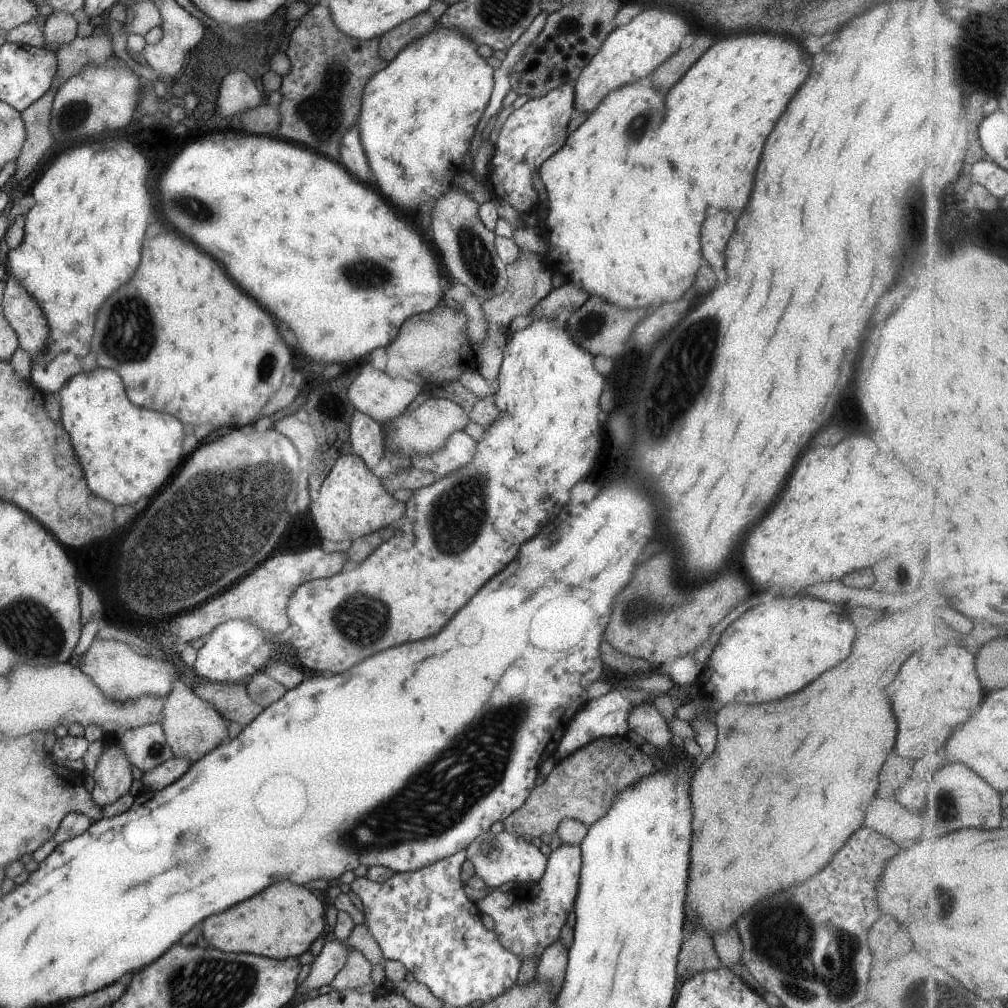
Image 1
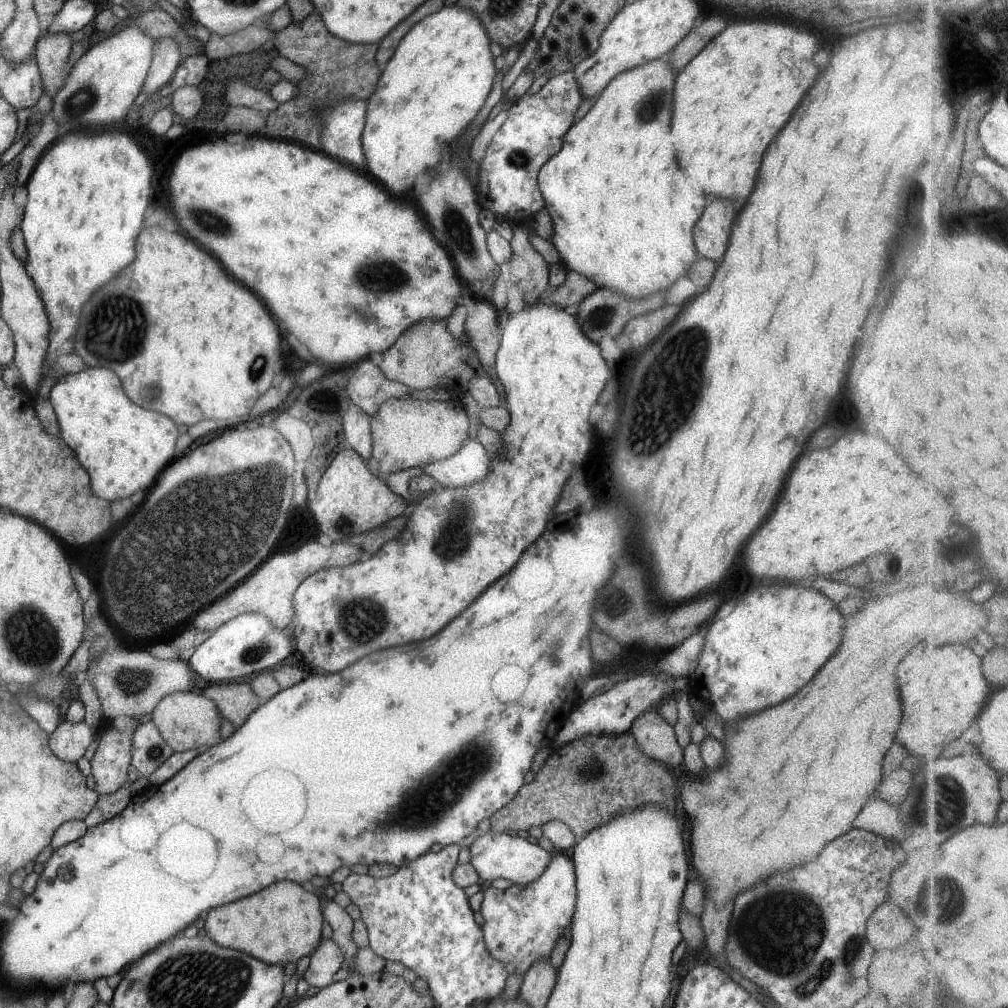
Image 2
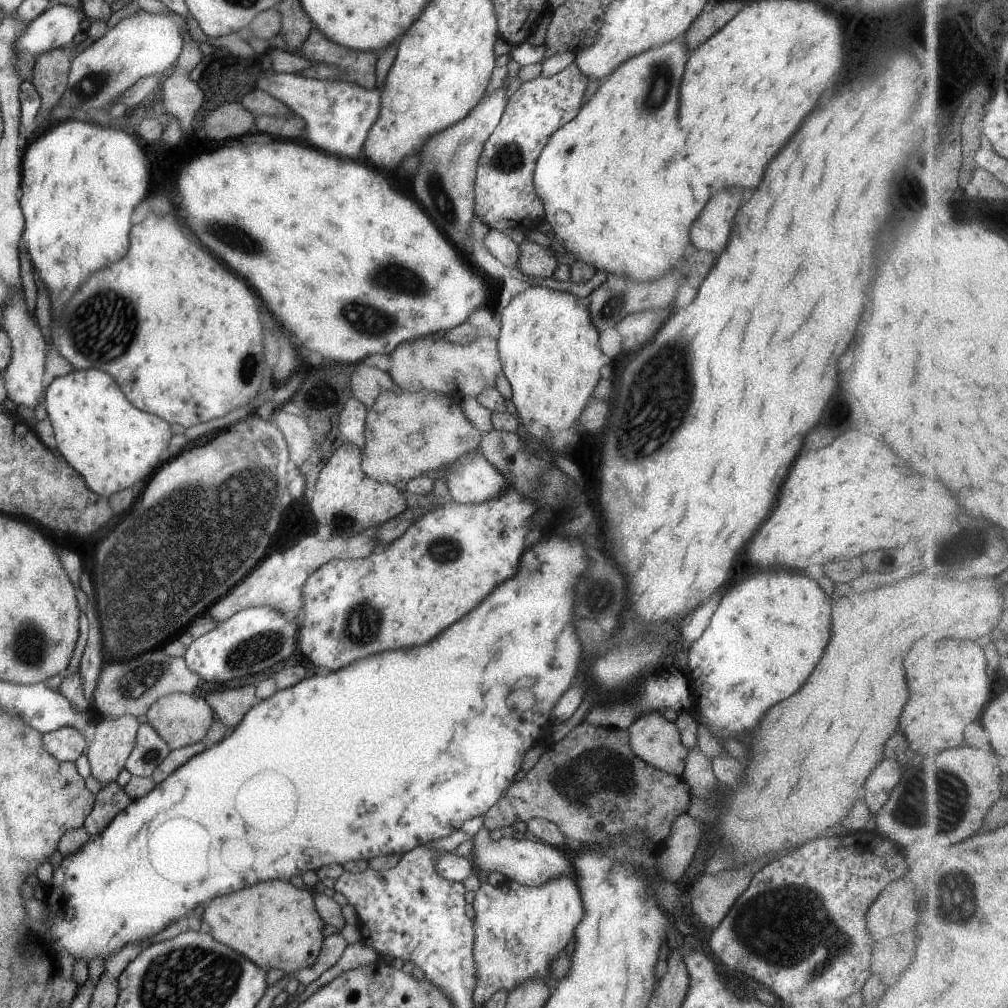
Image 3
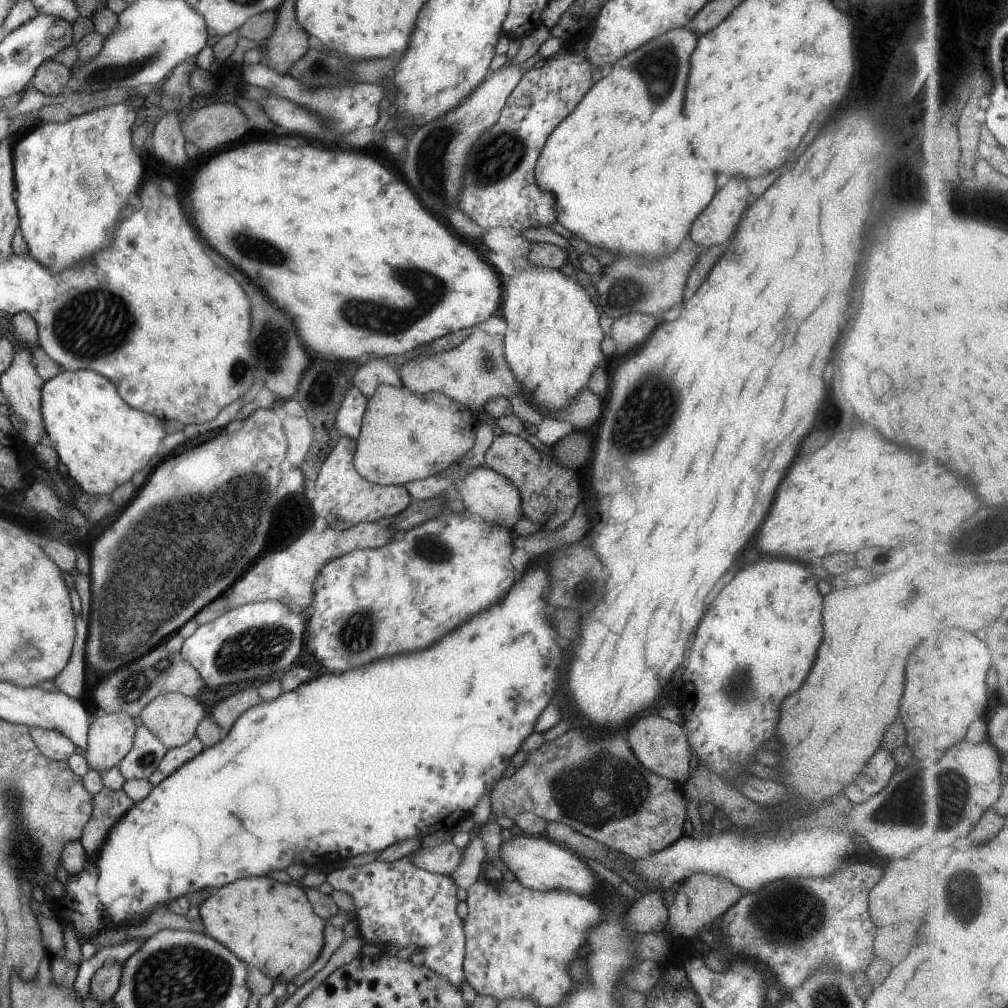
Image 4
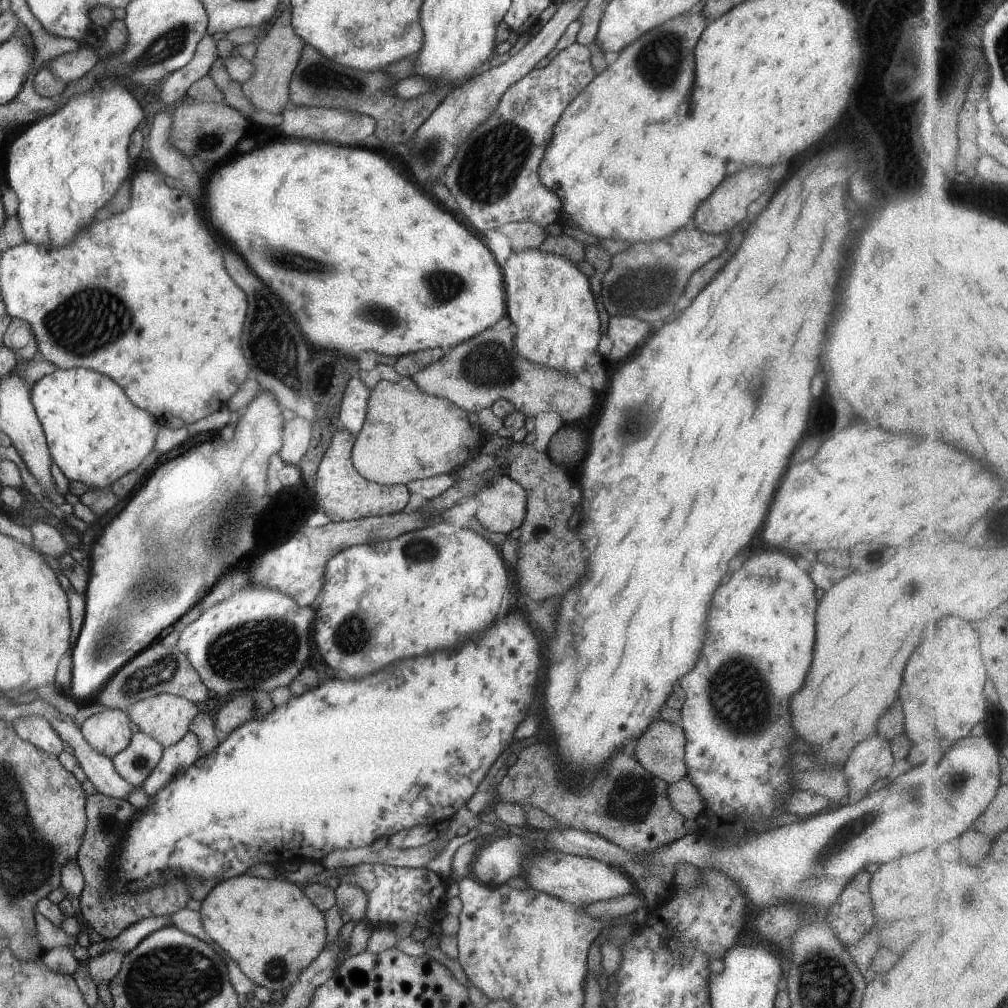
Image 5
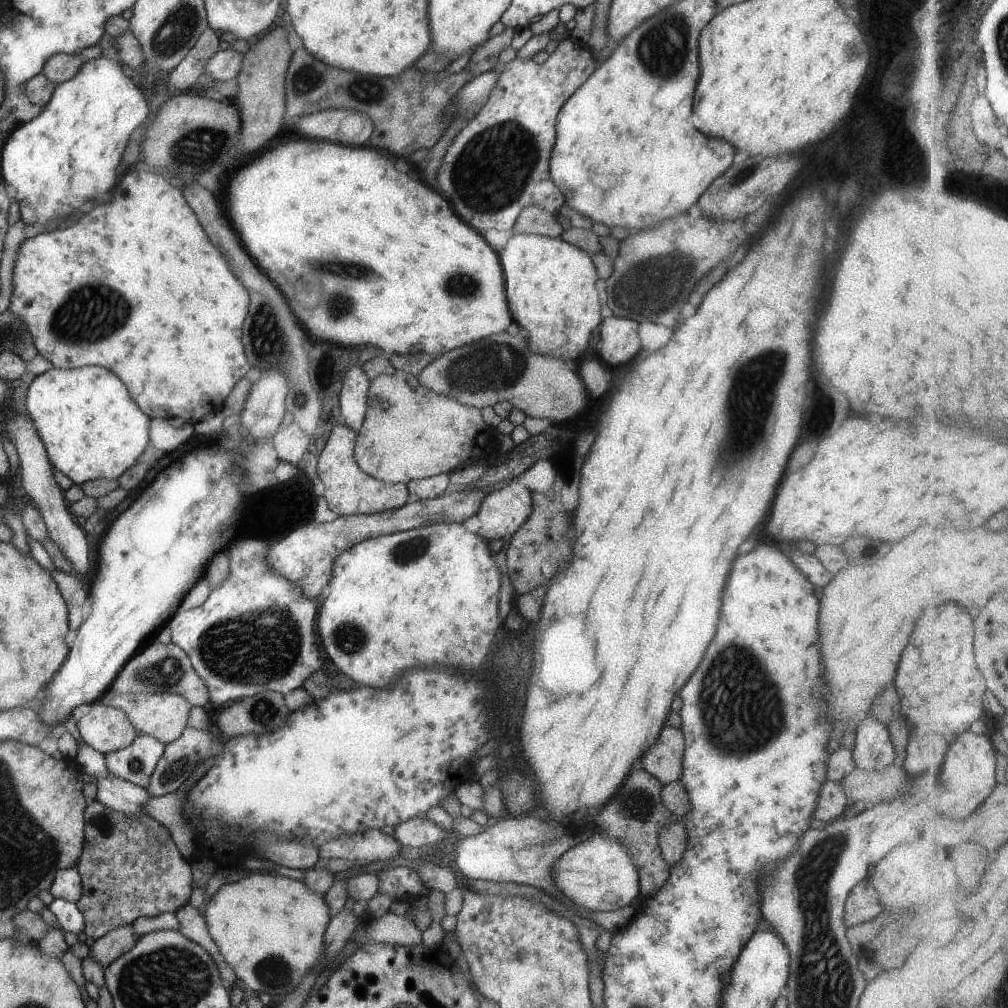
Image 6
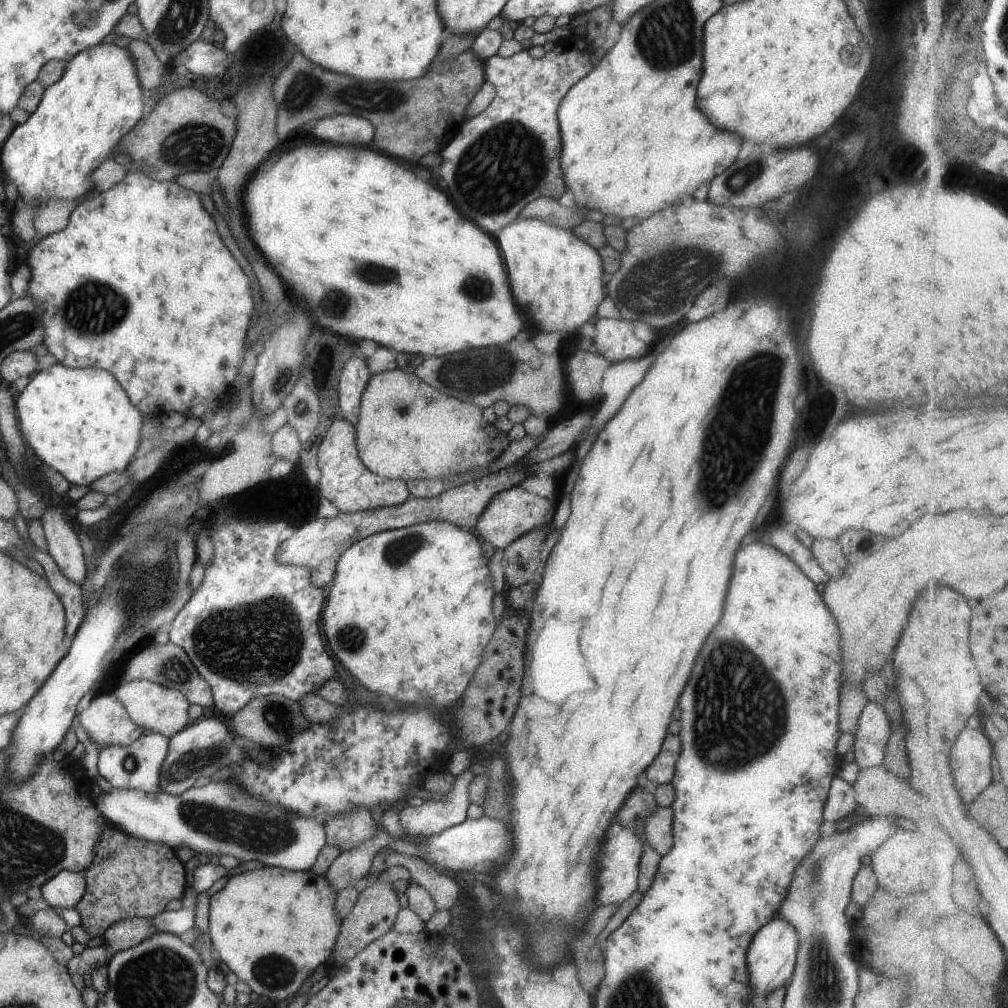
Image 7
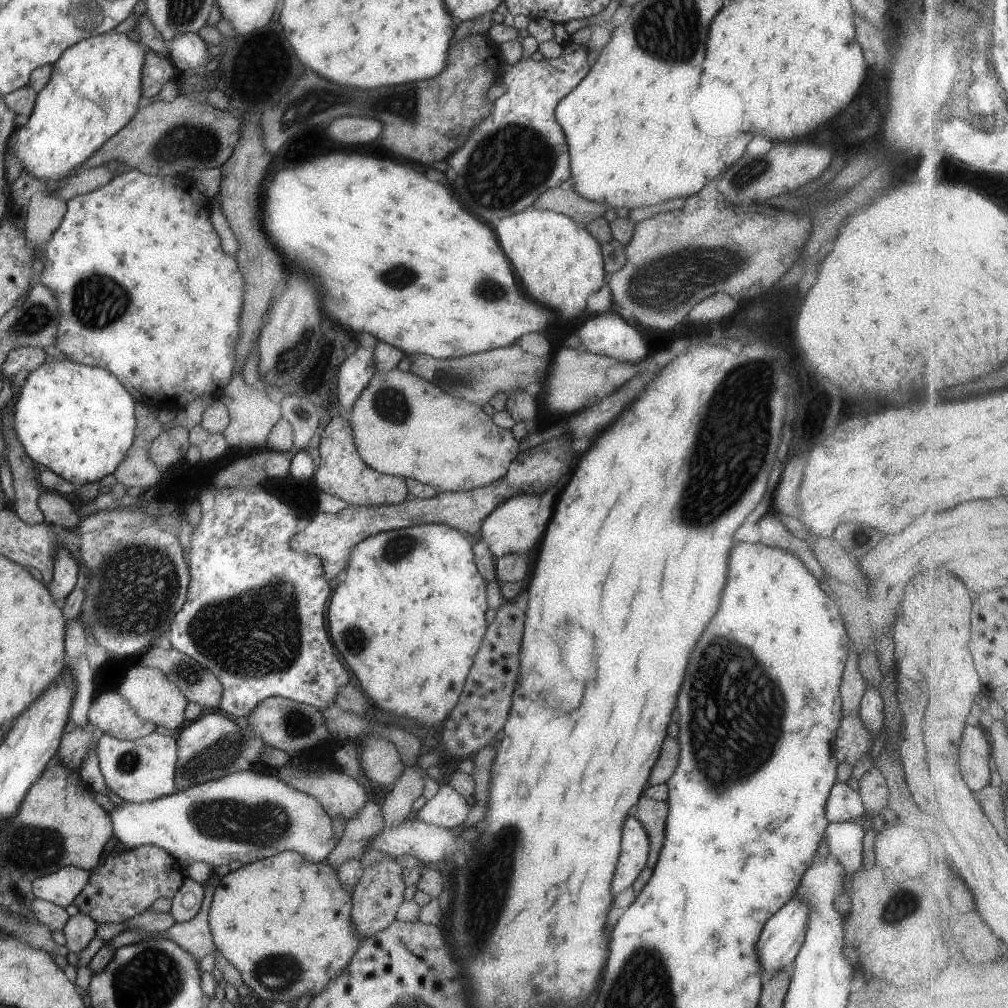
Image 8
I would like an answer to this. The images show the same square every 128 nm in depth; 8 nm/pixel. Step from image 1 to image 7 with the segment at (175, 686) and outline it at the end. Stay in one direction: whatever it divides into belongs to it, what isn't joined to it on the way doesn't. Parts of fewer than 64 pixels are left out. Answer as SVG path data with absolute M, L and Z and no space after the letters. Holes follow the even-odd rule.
M145 679L132 680L117 685L113 690L115 690L111 692L113 698L125 707L129 719L142 729L152 730L154 733L159 733L170 739L189 724L187 716L189 704L178 690L150 683Z

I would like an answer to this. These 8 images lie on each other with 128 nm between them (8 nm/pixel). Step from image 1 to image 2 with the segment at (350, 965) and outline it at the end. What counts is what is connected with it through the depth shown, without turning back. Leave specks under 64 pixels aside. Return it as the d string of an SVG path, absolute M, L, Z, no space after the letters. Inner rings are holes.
M332 899L321 908L321 916L331 926L332 934L330 940L333 940L339 946L341 952L343 952L343 964L333 974L332 980L334 982L345 980L349 974L354 974L352 970L349 970L349 964L351 964L351 960L353 960L355 952L357 952L357 947L351 942L353 921L349 914L341 906L335 904Z

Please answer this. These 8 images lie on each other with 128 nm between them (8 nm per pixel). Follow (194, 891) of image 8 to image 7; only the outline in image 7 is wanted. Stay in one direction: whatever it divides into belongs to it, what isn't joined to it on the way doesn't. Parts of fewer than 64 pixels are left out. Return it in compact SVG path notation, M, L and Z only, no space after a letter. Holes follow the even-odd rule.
M187 887L179 899L182 903L181 910L161 911L151 918L151 926L156 931L174 935L183 934L185 930L195 927L193 920L195 897L196 894L192 891L192 887Z

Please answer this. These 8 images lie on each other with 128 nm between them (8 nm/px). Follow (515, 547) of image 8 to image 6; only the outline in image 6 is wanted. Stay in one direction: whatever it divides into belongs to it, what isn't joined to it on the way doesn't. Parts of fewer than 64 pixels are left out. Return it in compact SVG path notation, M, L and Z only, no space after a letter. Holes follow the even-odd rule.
M519 482L500 484L492 490L488 490L481 502L481 507L476 513L480 523L476 534L487 543L492 540L505 542L519 530L531 512L533 512L531 494L523 484Z

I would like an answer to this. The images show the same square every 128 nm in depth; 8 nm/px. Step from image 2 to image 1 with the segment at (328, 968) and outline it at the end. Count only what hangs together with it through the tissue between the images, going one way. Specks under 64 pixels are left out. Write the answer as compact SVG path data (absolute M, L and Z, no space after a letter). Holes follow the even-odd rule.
M330 941L322 946L320 953L311 962L310 973L303 980L299 991L307 994L320 986L330 984L338 970L345 964L348 948L337 941Z

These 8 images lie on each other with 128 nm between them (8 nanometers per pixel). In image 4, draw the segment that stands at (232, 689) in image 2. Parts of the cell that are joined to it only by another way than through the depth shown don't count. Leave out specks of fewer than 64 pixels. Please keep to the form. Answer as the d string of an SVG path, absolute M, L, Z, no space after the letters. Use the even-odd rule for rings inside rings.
M255 687L241 689L218 701L211 708L211 716L219 728L229 730L235 719L244 710L259 704L261 701L261 697Z

